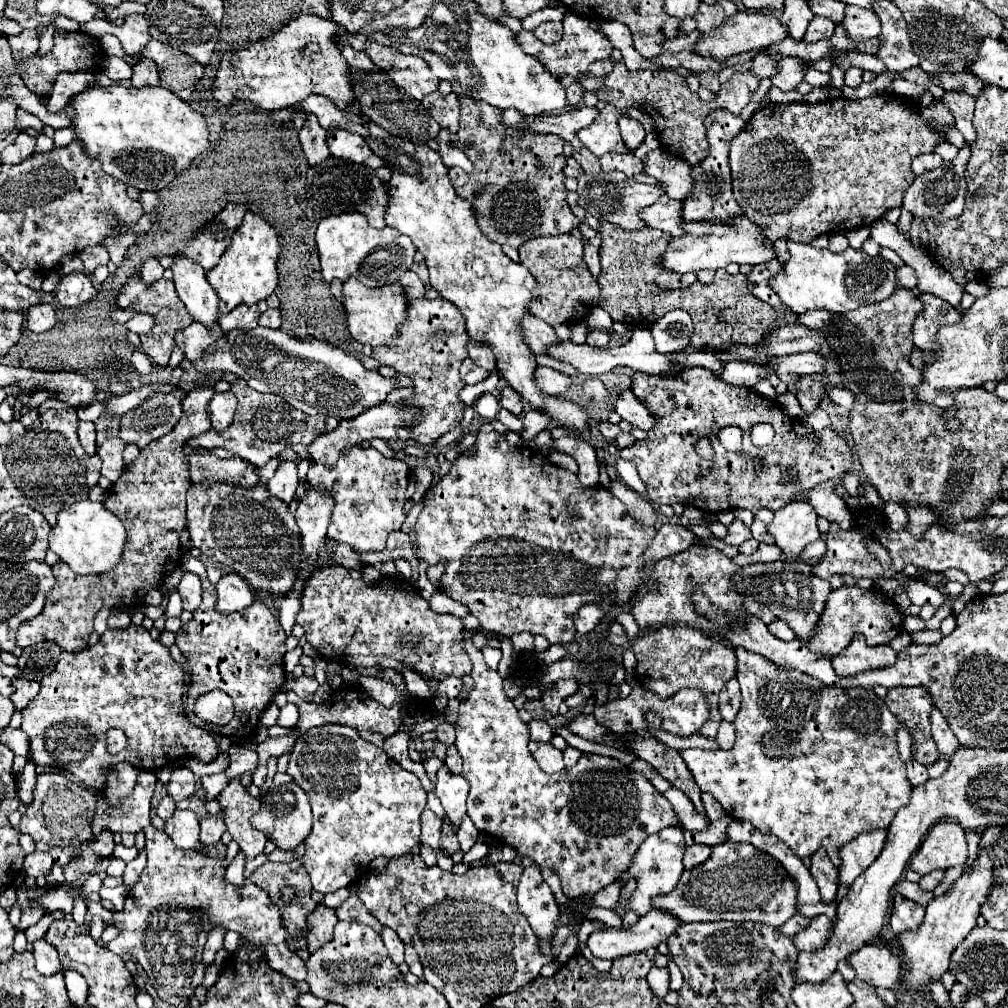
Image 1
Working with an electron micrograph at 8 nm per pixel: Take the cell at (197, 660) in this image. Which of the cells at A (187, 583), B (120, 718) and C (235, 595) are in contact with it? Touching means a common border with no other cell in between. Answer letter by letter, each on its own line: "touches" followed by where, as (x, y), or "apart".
A: touches (200, 586)
B: touches (187, 688)
C: touches (232, 611)

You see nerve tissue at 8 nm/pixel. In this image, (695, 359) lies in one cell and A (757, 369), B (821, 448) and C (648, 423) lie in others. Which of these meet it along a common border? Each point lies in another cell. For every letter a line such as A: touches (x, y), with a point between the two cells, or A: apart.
A: touches (721, 368)
B: touches (701, 367)
C: apart

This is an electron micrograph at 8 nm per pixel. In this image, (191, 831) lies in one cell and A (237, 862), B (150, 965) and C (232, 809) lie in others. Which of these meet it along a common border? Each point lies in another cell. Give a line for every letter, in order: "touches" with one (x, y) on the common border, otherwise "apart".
A: apart
B: touches (174, 843)
C: apart

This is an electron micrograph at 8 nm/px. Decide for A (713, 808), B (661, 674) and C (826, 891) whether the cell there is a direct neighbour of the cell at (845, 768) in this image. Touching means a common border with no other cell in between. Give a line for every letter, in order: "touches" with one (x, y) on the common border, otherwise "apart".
A: touches (716, 800)
B: touches (736, 661)
C: touches (827, 857)

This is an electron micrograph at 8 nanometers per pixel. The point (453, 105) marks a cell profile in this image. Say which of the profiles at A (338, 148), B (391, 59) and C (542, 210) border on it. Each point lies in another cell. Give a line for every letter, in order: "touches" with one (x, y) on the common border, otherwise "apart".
A: apart
B: touches (428, 93)
C: touches (460, 114)

